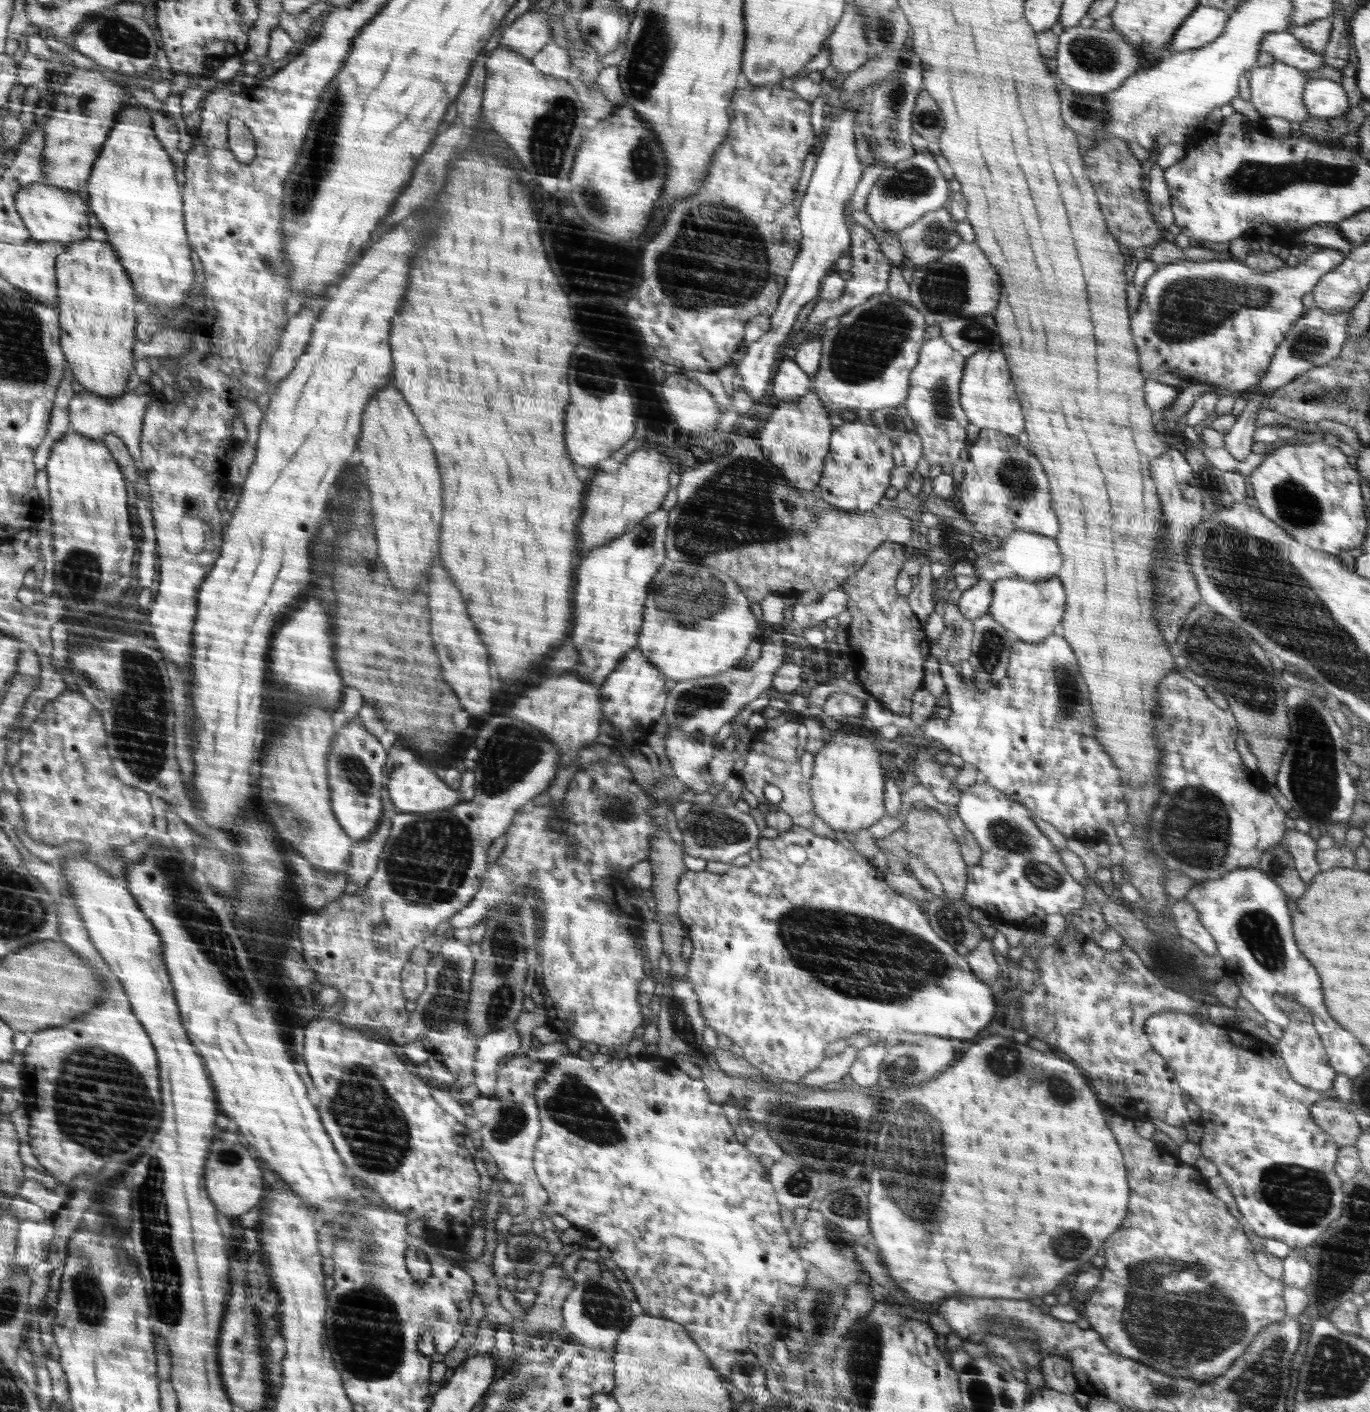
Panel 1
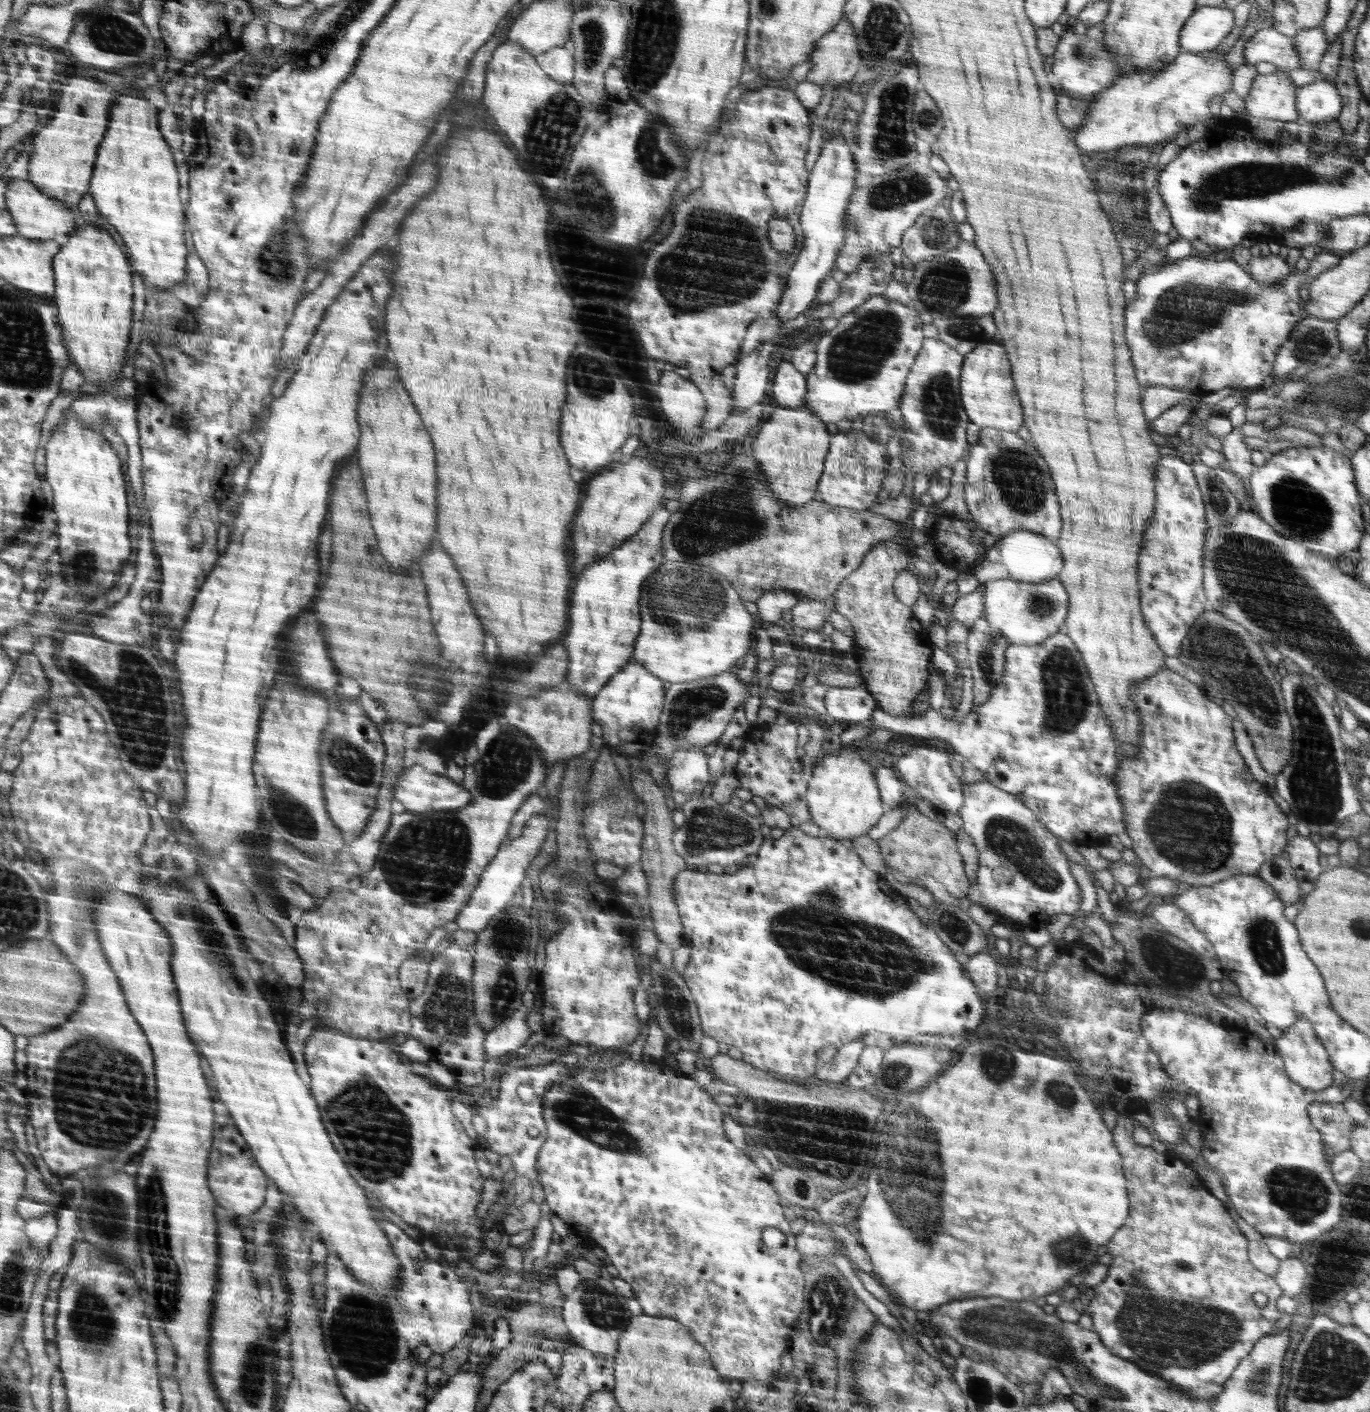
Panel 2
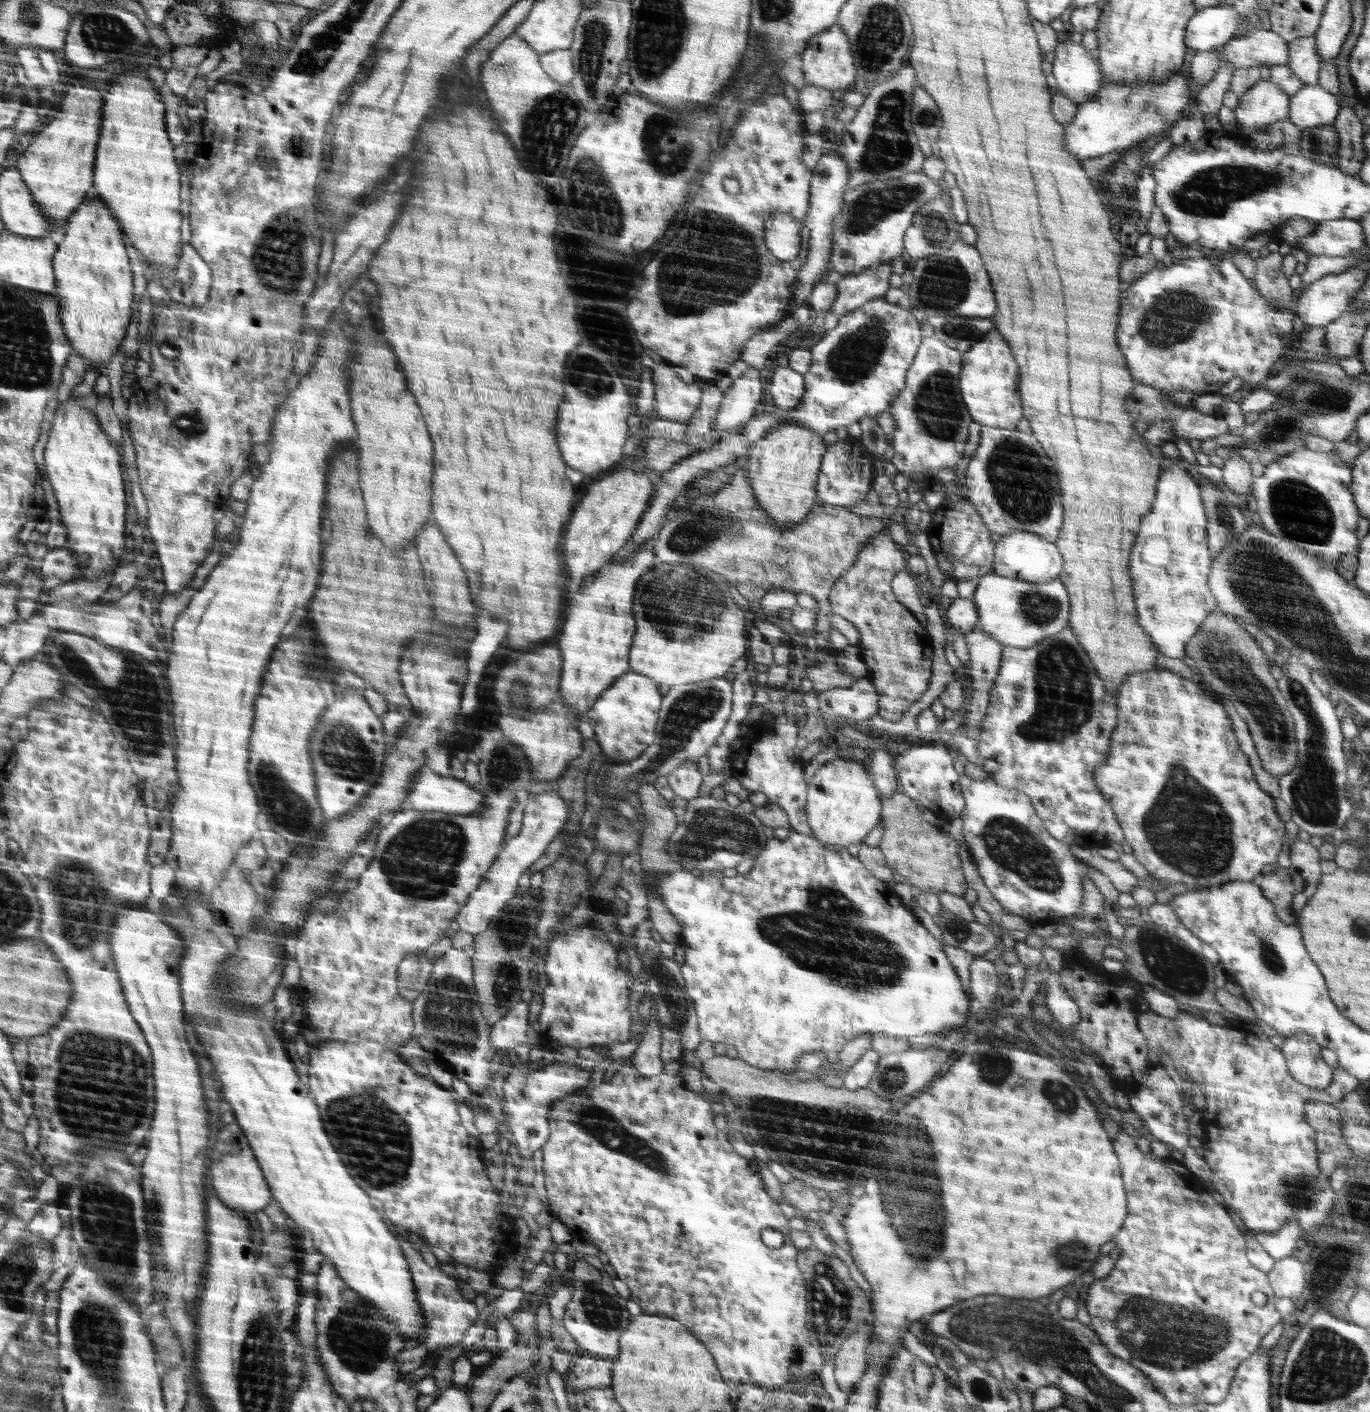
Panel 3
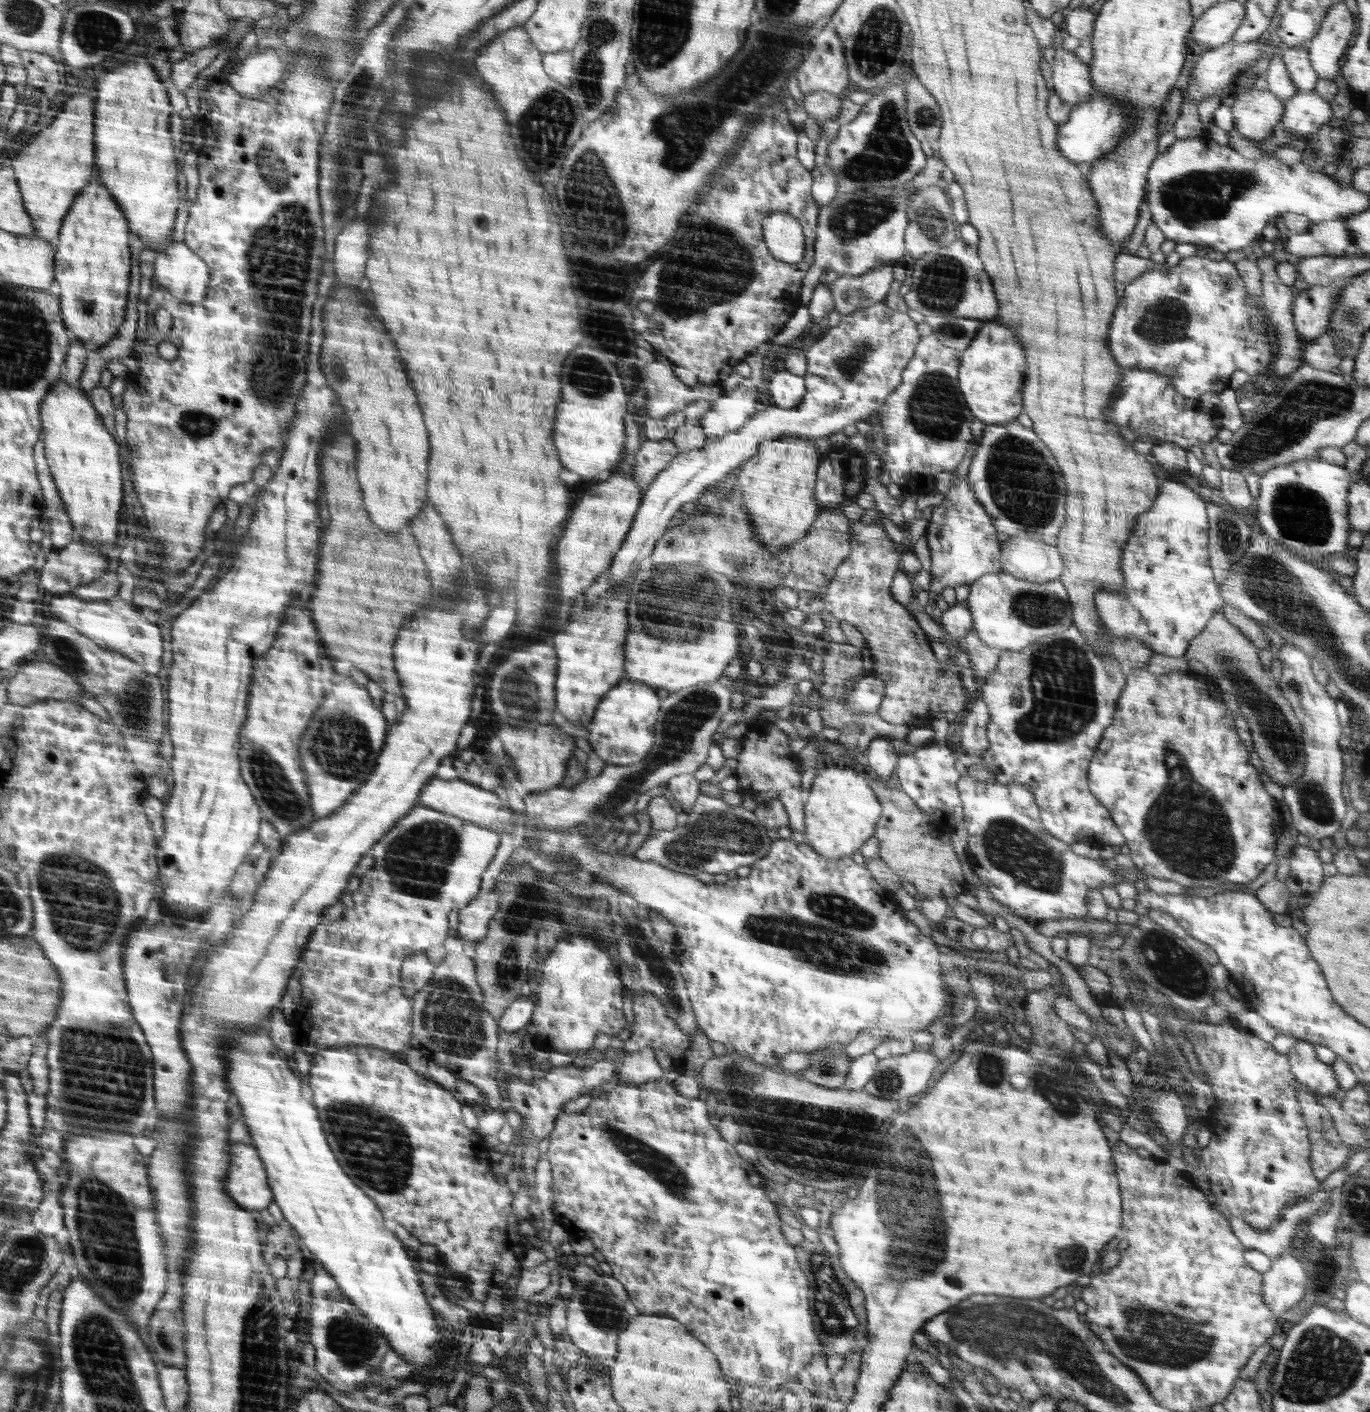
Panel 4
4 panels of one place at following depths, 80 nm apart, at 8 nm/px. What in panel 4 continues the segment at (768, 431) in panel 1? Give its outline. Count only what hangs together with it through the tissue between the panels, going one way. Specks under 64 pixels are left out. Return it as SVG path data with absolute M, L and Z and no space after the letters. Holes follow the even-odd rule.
M789 435L774 441L763 442L758 453L741 466L740 473L733 479L740 505L745 507L756 523L757 538L760 548L768 546L769 550L778 553L787 546L804 538L817 520L818 501L814 488L816 470L818 470L818 452L812 440L804 440L804 436Z

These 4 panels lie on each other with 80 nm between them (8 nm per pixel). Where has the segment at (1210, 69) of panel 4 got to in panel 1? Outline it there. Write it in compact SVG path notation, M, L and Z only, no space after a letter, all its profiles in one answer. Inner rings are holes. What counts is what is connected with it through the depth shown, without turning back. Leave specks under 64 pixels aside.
M1288 30L1265 34L1260 41L1259 52L1268 52L1274 60L1304 71L1324 67L1323 52L1306 48Z

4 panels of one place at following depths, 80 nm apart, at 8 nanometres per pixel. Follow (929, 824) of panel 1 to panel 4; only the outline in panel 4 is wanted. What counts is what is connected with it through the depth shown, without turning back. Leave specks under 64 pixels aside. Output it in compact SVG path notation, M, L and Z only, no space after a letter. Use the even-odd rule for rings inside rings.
M870 777L870 785L881 802L881 819L873 836L878 839L879 858L895 872L901 880L914 884L917 892L925 897L956 897L968 887L962 875L961 863L950 843L930 836L926 814L914 804L894 782L881 782Z

